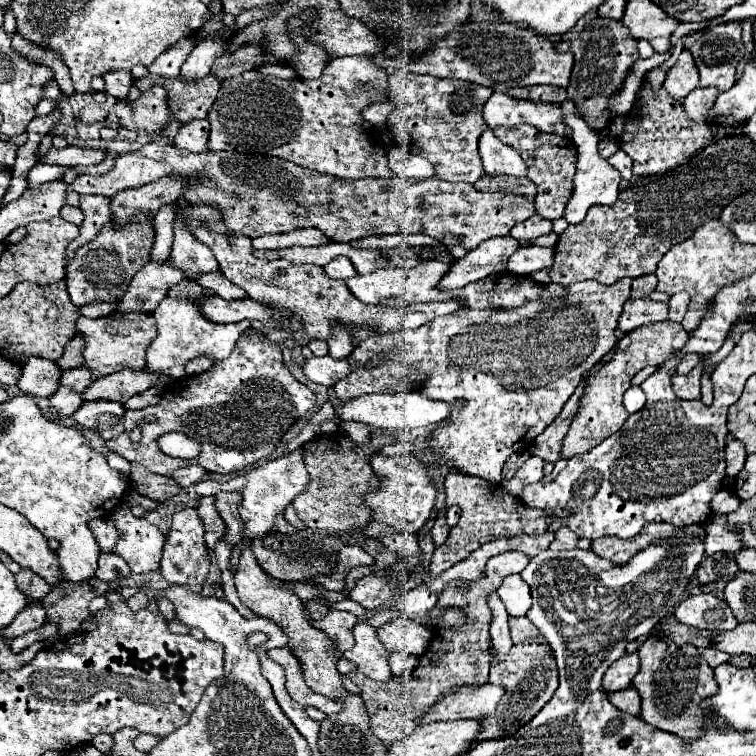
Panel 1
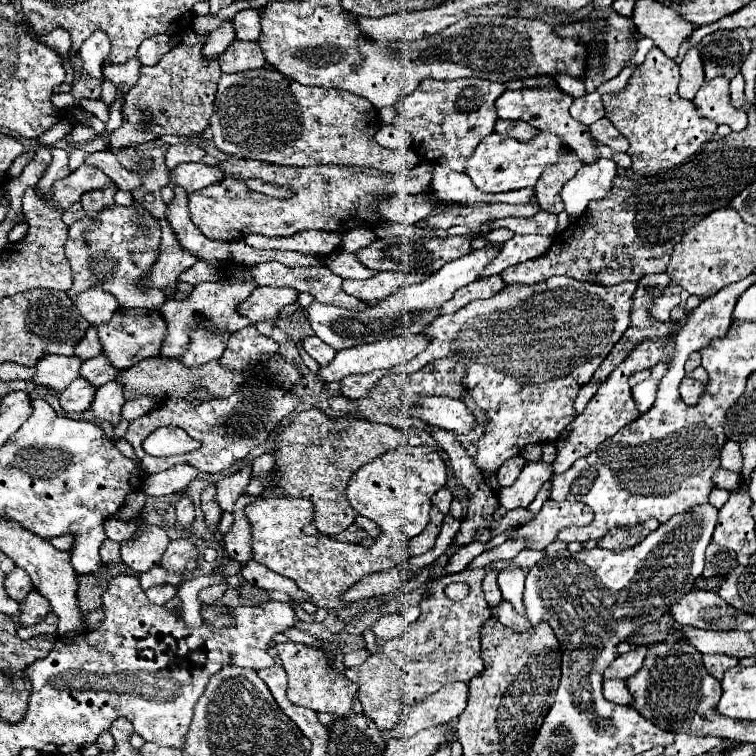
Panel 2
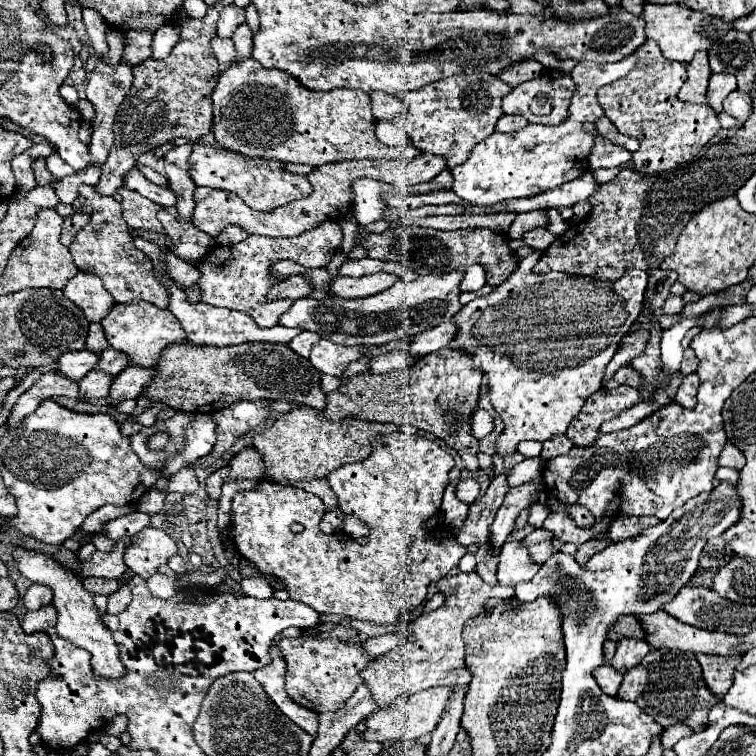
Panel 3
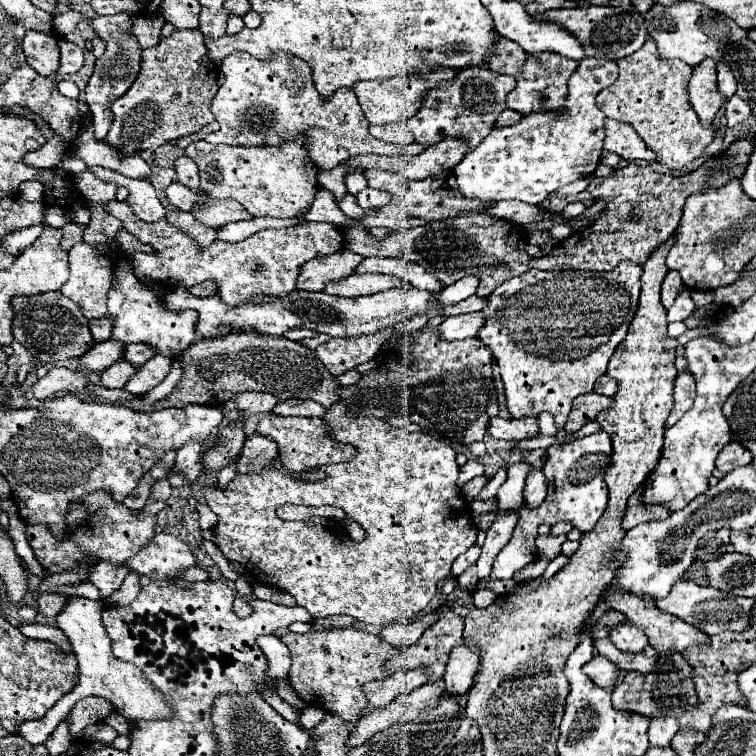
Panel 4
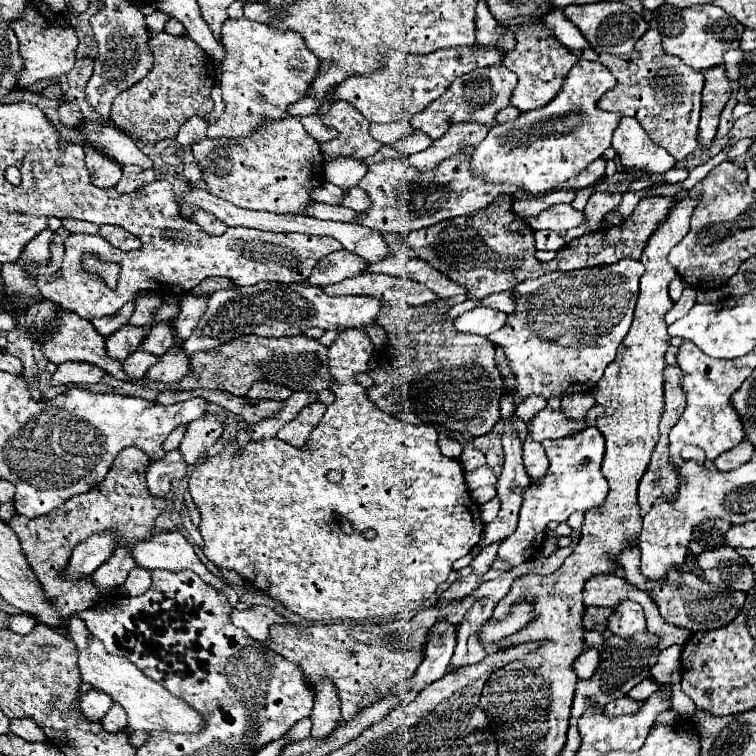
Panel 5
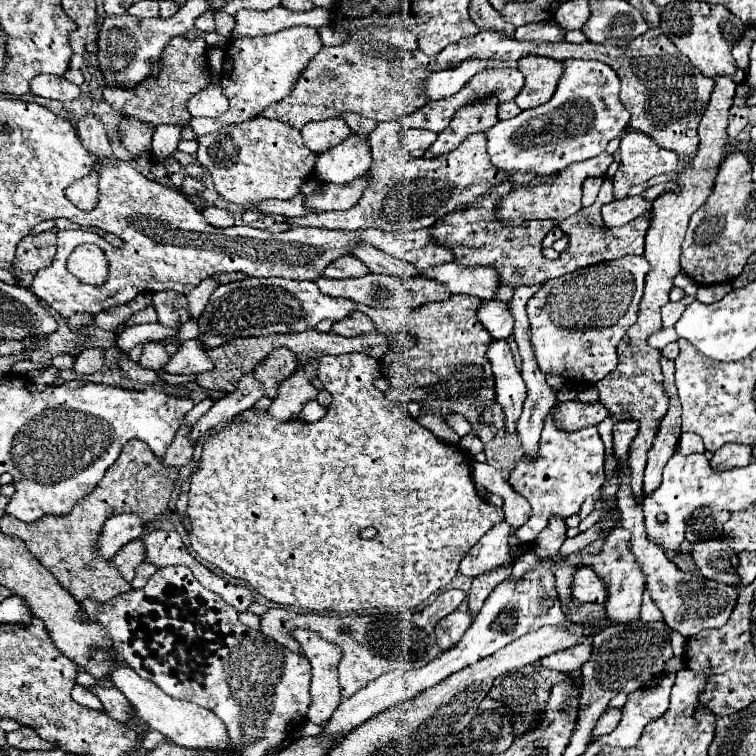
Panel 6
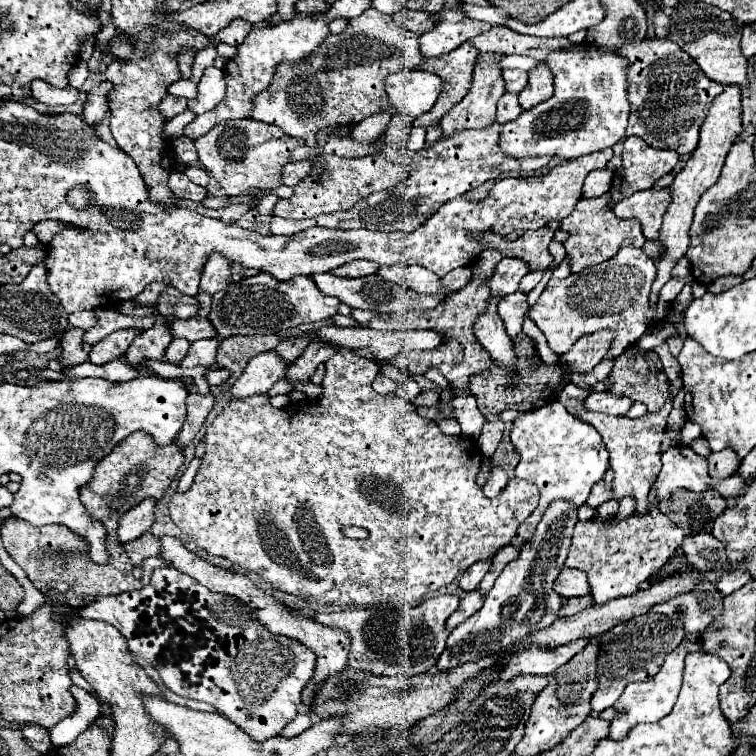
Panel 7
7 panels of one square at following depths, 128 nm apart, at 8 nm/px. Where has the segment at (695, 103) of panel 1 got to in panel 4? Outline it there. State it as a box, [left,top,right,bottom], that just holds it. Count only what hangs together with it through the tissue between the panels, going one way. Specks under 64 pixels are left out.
[718,62,736,98]

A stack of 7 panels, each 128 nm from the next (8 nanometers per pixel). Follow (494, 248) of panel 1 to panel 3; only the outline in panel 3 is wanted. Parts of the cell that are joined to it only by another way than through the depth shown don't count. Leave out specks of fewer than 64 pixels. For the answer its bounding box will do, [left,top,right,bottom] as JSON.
[280,270,464,346]

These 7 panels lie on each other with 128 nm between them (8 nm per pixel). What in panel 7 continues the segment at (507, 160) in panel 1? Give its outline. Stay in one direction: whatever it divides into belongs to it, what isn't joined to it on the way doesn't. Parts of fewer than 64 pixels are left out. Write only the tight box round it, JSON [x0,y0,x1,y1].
[500,46,628,160]

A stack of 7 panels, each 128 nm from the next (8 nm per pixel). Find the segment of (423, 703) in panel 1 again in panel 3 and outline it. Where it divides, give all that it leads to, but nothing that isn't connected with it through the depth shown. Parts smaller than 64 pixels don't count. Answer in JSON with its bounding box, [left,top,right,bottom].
[362,542,556,708]

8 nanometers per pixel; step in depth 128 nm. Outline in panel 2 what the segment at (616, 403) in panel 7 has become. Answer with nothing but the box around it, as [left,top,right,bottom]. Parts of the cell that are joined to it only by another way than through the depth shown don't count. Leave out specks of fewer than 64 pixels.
[410,396,478,434]

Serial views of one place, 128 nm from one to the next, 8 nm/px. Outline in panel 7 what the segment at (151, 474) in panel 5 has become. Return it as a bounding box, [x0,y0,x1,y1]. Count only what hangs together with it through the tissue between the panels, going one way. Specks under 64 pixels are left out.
[176,392,214,448]

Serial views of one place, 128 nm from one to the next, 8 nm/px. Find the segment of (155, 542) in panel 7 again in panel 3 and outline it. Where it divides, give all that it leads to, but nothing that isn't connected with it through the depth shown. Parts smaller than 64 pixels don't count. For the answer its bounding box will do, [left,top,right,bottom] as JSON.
[84,578,122,596]

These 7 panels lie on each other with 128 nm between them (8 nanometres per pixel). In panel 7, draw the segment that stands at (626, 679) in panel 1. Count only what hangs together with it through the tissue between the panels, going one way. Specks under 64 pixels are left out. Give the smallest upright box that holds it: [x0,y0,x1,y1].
[566,508,684,604]

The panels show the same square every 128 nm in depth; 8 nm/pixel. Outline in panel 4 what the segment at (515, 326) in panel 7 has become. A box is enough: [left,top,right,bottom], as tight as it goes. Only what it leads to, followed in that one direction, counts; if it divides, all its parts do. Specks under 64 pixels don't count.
[438,312,486,342]

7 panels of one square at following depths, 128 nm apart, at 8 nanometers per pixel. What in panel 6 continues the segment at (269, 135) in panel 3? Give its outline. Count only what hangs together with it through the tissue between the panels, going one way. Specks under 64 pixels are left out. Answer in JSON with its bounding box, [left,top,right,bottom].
[190,26,376,138]

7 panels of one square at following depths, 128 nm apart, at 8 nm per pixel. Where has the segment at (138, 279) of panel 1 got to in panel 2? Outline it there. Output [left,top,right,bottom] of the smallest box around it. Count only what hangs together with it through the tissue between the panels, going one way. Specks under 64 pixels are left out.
[144,218,198,290]

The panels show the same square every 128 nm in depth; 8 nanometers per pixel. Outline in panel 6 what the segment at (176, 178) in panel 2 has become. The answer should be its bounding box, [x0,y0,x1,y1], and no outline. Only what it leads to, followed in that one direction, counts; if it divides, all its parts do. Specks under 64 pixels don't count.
[196,116,314,208]

